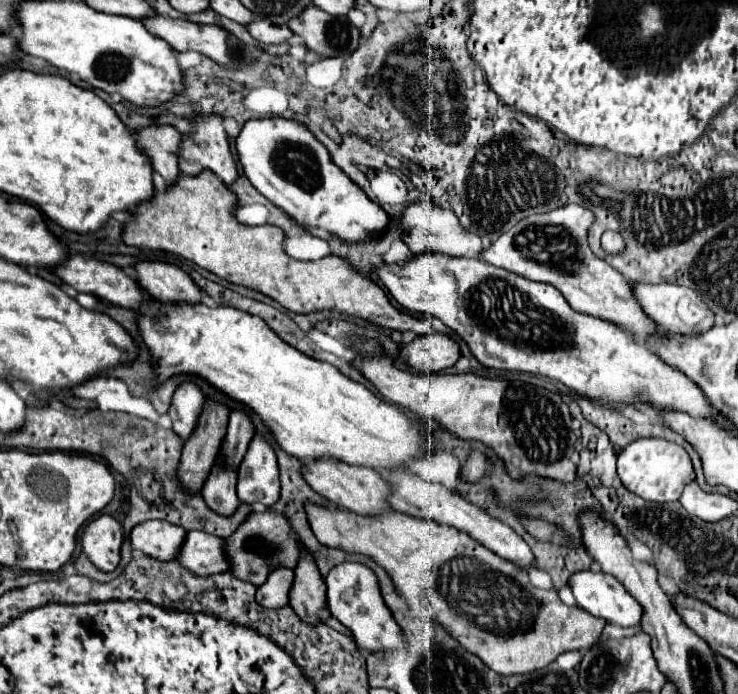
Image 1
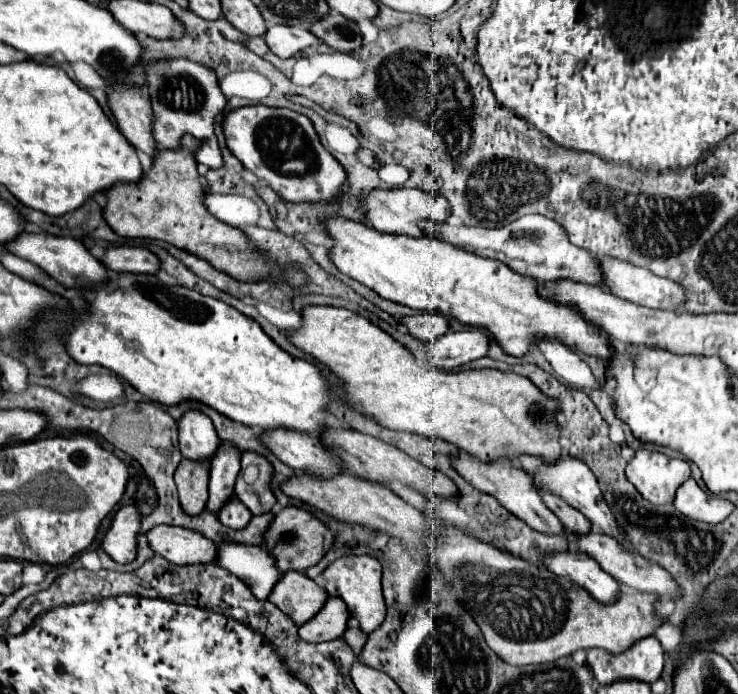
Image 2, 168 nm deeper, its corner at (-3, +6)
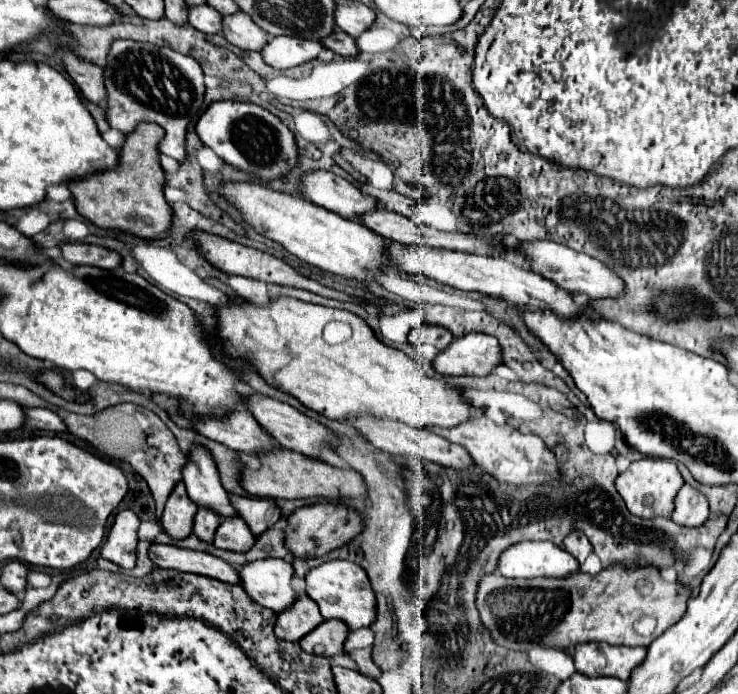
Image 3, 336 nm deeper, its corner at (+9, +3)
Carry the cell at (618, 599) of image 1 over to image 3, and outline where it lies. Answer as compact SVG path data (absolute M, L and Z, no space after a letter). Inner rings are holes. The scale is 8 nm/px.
M518 542L502 552L498 564L506 578L564 578L578 570L578 560L552 542Z

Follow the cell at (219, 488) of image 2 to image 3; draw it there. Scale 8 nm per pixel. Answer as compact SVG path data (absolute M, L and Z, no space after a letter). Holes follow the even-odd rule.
M198 508L196 518L194 518L194 534L200 540L212 542L218 526L220 526L220 516L216 512L212 512L210 508Z

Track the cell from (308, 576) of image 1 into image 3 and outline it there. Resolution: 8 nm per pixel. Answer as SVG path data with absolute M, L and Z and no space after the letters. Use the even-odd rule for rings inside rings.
M324 620L320 624L320 628L314 628L308 636L304 636L304 640L300 640L300 648L304 652L310 654L318 654L318 656L334 656L334 654L344 654L344 640L346 640L348 628L344 622L340 620Z

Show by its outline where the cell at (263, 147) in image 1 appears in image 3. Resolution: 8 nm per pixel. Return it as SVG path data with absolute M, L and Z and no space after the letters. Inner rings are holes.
M218 100L208 106L208 110L196 122L196 132L200 140L212 148L226 164L256 174L260 180L284 178L298 164L298 144L292 130L272 112L264 110L252 102L232 102Z

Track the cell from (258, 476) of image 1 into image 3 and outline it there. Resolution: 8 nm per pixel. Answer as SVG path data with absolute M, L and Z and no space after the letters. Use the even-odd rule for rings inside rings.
M228 494L228 496L230 496L230 504L236 508L240 518L246 520L246 524L254 536L268 530L282 516L280 508L272 506L270 500L248 500L238 494Z

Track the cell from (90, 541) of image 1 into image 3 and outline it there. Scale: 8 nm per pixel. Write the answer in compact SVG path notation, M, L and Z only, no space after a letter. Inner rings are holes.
M132 510L118 512L114 518L114 524L106 536L106 542L100 550L102 558L106 558L122 568L132 568L136 564L138 526L140 526L140 518Z

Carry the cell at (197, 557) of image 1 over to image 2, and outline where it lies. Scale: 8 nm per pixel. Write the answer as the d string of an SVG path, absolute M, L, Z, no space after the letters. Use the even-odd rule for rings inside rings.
M220 545L216 563L226 567L238 579L242 579L258 601L266 601L274 585L282 577L282 573L276 567L276 559L268 551L252 545Z

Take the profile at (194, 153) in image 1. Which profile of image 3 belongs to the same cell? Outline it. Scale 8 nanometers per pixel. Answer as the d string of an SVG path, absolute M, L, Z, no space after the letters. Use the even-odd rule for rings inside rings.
M116 40L108 54L108 64L104 68L106 90L108 90L108 112L106 120L112 128L120 130L122 134L132 134L138 124L154 122L166 130L166 138L160 142L160 152L166 156L176 158L178 162L186 160L186 128L190 120L200 114L200 106L204 102L204 72L202 66L186 54L180 54L172 48L160 48L146 42L136 40Z

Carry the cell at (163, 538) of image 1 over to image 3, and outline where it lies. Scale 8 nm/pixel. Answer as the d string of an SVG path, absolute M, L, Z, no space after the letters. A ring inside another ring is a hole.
M156 542L148 550L148 556L160 568L174 568L180 572L192 572L192 574L210 576L222 582L240 584L238 572L230 568L222 558L212 556L208 552L198 552L198 550L188 550L188 548L178 548L172 544Z

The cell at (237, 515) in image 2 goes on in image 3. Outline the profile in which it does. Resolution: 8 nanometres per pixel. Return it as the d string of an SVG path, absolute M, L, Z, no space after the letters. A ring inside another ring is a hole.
M224 518L214 534L214 546L234 552L246 552L254 544L254 536L244 520L238 518Z

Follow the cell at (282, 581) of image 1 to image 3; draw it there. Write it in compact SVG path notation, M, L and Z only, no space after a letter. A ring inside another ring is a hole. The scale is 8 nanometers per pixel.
M302 594L296 598L296 604L292 604L292 608L278 612L274 632L282 640L296 642L310 630L314 630L320 622L324 622L320 610L316 608L316 604L312 604L312 600L308 600L306 594Z

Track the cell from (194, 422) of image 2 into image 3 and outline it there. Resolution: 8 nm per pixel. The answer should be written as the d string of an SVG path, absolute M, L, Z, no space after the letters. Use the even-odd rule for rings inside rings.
M204 446L190 448L186 464L182 468L182 480L186 484L188 496L192 496L192 500L198 506L212 508L222 518L236 516L236 510L228 502L228 492L220 484L220 476L212 454L208 454Z

